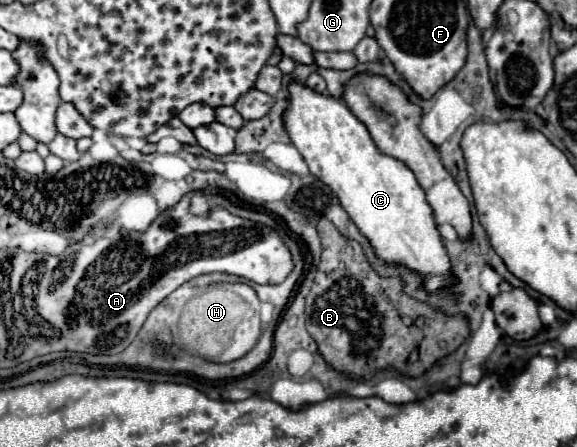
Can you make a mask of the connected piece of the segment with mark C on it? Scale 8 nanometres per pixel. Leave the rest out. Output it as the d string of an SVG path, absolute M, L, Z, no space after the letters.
M291 79L287 89L289 105L283 111L283 123L291 143L305 159L311 175L335 191L377 255L389 263L403 263L423 273L427 277L425 287L431 293L453 285L449 257L413 171L403 161L377 149L367 127L347 109L343 99L317 93L297 79Z

